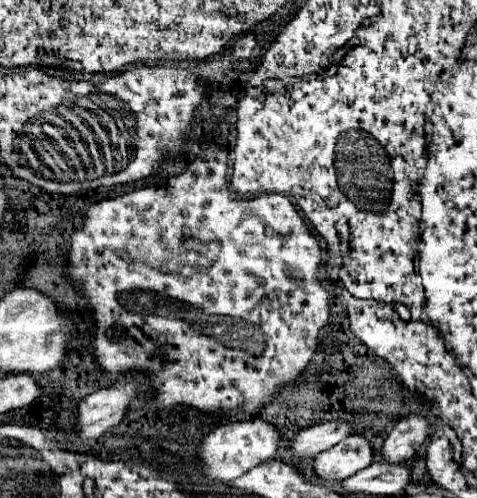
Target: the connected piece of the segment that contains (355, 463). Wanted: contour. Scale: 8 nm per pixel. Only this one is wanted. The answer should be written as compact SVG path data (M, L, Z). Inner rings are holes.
M354 434L314 456L312 466L318 478L328 482L342 482L348 476L356 474L358 470L370 466L372 460L374 460L374 452L370 442Z

